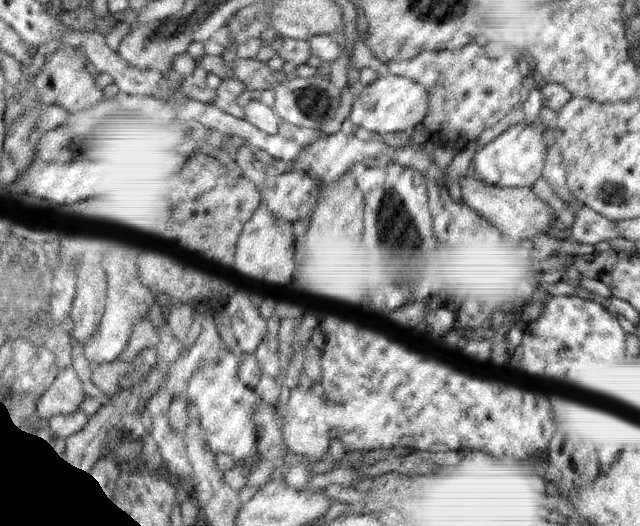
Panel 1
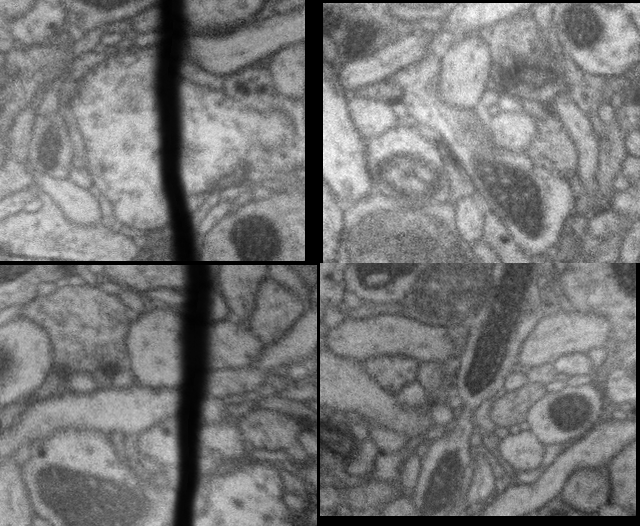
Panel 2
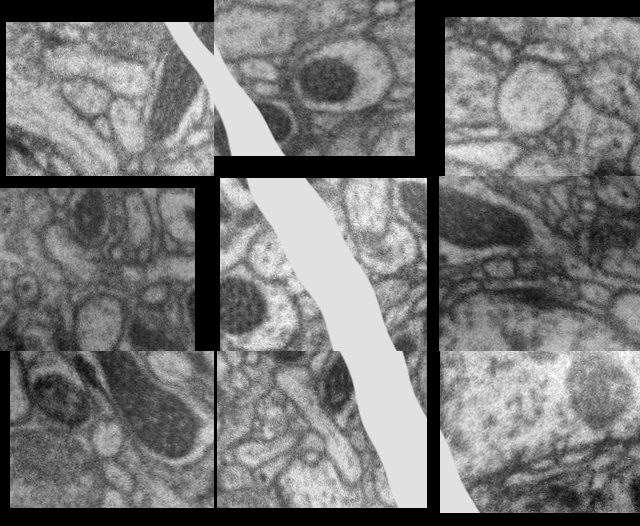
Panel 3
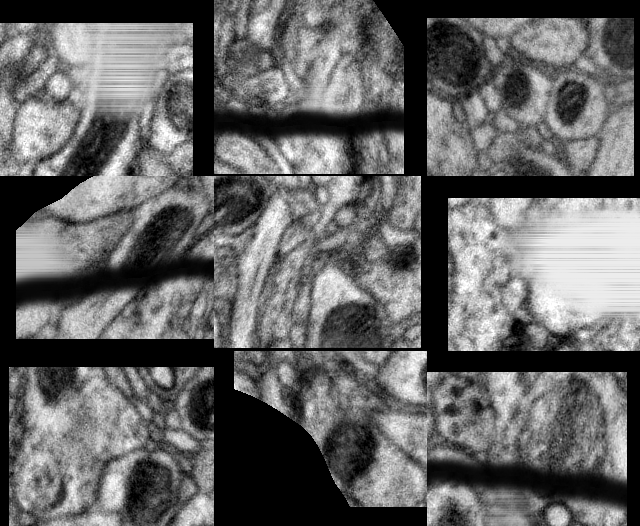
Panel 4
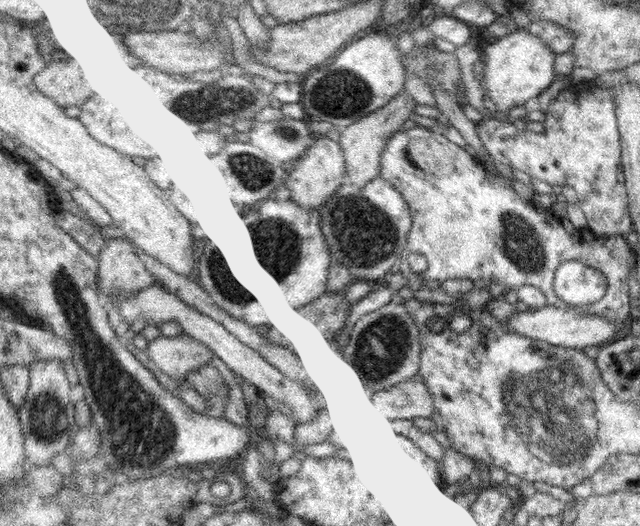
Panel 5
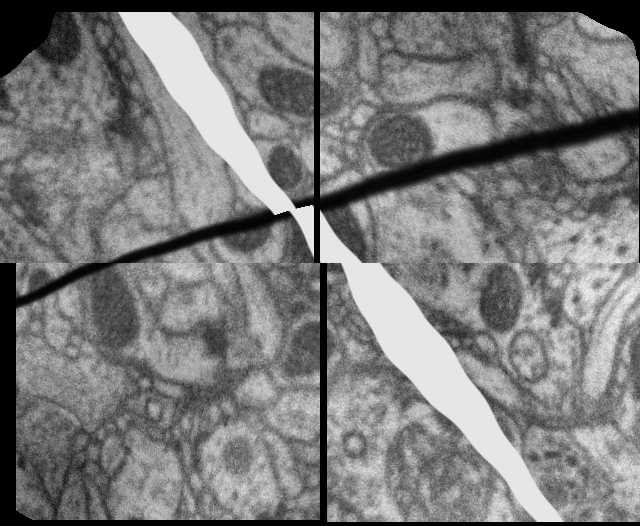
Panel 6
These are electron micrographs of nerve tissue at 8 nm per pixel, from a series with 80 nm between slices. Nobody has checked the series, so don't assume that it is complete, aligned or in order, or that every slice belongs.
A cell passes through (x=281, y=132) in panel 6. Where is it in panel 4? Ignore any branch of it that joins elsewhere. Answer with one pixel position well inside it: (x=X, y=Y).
(x=580, y=153)

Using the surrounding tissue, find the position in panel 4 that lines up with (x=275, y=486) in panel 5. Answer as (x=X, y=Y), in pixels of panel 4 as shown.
(x=352, y=202)

